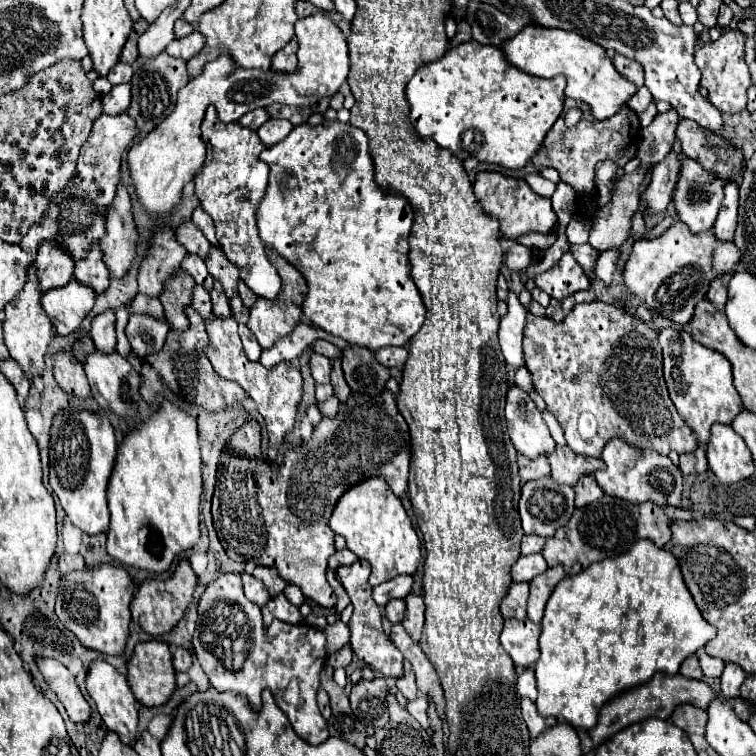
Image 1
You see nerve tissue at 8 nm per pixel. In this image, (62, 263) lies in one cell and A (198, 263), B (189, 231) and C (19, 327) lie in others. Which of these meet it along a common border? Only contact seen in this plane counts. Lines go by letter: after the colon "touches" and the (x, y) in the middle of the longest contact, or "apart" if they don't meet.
A: apart
B: apart
C: touches (37, 277)

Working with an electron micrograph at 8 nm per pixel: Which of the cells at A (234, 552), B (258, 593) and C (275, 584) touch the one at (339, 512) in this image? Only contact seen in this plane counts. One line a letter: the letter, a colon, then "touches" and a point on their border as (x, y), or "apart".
A: touches (356, 485)
B: apart
C: apart

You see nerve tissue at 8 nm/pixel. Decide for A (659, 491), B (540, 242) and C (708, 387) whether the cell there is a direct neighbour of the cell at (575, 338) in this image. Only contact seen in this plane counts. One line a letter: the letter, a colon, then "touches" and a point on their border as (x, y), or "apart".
A: touches (632, 445)
B: apart
C: touches (669, 395)

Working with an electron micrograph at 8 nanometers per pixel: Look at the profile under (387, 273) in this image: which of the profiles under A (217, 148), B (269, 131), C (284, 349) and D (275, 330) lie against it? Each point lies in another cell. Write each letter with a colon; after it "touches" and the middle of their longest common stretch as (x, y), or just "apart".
A: touches (262, 196)
B: touches (281, 139)
C: touches (325, 331)
D: touches (297, 270)

